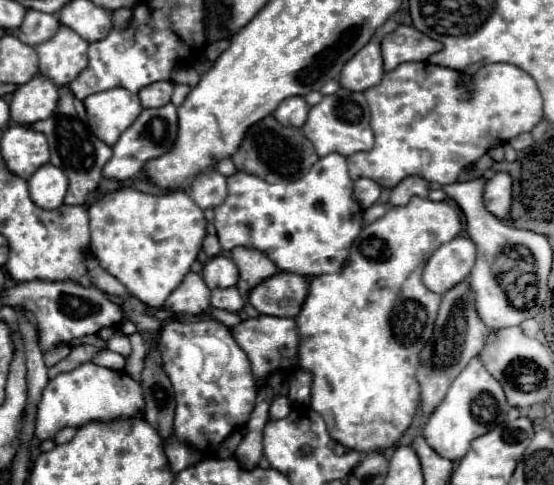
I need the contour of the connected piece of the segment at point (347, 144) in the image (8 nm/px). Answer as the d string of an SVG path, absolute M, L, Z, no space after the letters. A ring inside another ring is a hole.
M338 89L334 95L328 95L318 105L314 105L308 113L302 131L304 135L308 135L308 139L312 139L312 145L316 147L316 153L320 157L328 153L340 153L348 157L358 151L370 151L374 145L374 135L370 129L370 109L366 97L362 93L344 89Z

